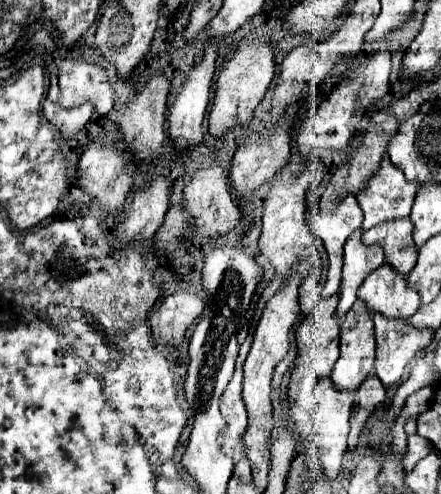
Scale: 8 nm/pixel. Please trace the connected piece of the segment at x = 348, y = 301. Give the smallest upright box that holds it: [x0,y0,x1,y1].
[336,230,384,318]

